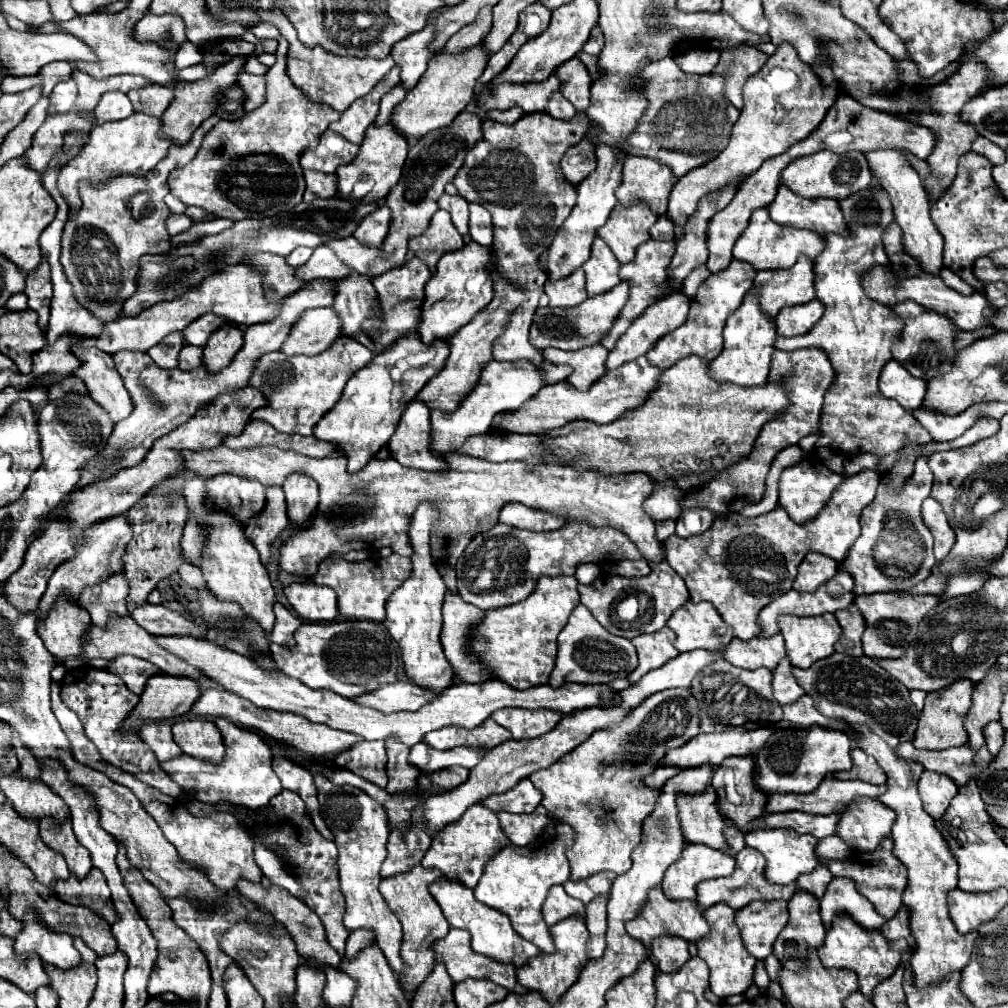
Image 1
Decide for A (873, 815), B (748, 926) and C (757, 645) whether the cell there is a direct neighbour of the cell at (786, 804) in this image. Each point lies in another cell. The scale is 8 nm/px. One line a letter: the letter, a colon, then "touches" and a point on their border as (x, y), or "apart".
A: touches (855, 799)
B: apart
C: apart

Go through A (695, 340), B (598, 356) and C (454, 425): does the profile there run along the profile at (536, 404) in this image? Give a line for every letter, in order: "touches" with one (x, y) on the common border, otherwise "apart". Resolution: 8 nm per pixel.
A: touches (652, 364)
B: touches (590, 385)
C: touches (548, 385)

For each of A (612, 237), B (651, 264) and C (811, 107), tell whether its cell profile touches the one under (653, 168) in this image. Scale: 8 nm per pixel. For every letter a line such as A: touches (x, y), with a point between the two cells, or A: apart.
A: touches (642, 202)
B: apart
C: touches (669, 196)

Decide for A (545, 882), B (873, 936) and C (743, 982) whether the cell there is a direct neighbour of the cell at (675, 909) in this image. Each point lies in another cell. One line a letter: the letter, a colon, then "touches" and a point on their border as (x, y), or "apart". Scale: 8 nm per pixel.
A: apart
B: apart
C: touches (708, 924)

